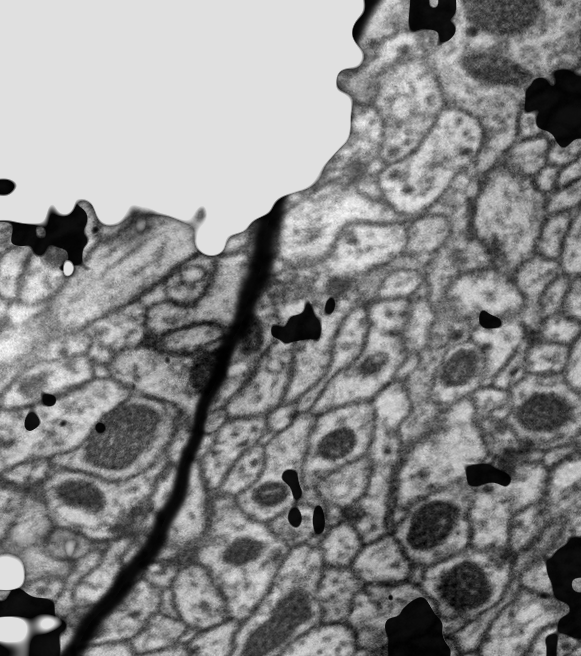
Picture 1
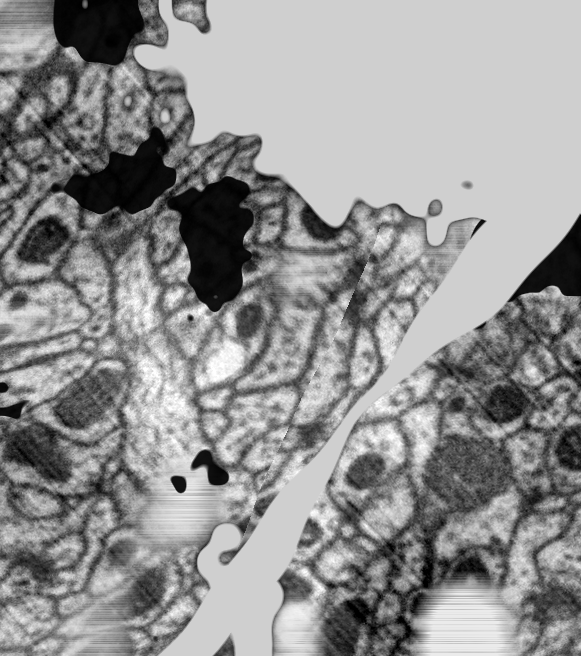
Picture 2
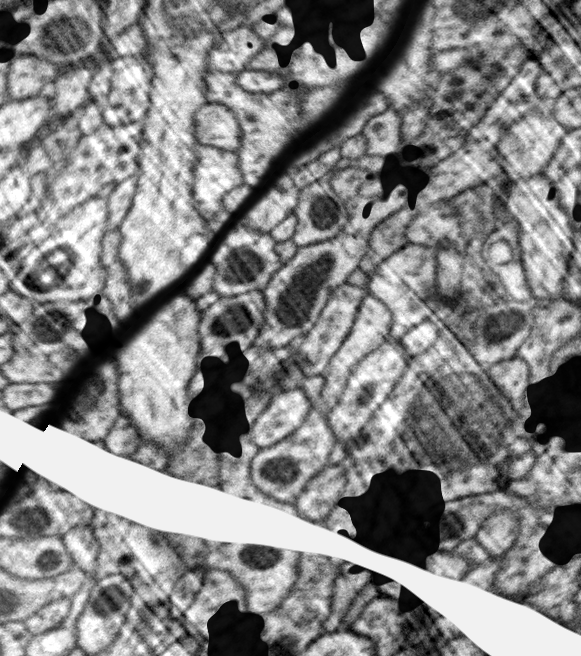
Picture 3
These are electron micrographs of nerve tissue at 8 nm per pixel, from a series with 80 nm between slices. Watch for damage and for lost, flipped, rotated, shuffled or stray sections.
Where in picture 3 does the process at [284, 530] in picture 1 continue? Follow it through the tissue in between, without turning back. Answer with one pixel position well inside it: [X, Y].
[321, 494]

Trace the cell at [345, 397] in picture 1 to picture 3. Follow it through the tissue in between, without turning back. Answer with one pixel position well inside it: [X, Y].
[403, 285]

